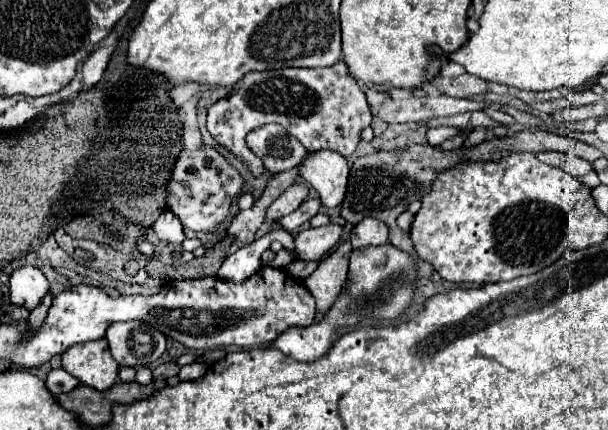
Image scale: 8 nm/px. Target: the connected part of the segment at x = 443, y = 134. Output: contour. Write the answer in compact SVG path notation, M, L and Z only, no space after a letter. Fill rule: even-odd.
M434 127L434 129L428 131L428 143L436 147L442 141L446 141L450 137L456 137L456 135L464 135L462 129L456 129L456 127Z

